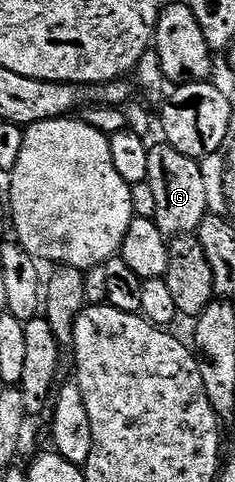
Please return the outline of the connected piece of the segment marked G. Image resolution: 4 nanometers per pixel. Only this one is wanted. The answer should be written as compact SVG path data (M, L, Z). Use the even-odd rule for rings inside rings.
M168 142L159 143L152 144L148 153L147 182L155 196L154 221L167 237L194 234L202 219L209 213L209 186L203 180L200 162L196 158L183 155Z

